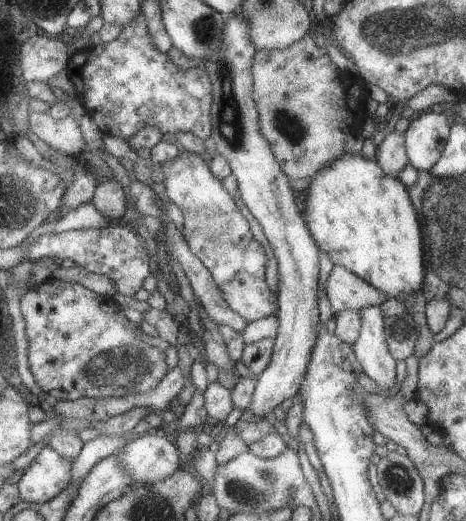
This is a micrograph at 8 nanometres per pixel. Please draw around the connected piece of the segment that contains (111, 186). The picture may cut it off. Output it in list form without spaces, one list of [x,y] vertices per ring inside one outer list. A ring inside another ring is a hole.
[[[113,177],[101,180],[92,202],[105,217],[115,222],[124,222],[127,213],[127,197],[123,185]]]

